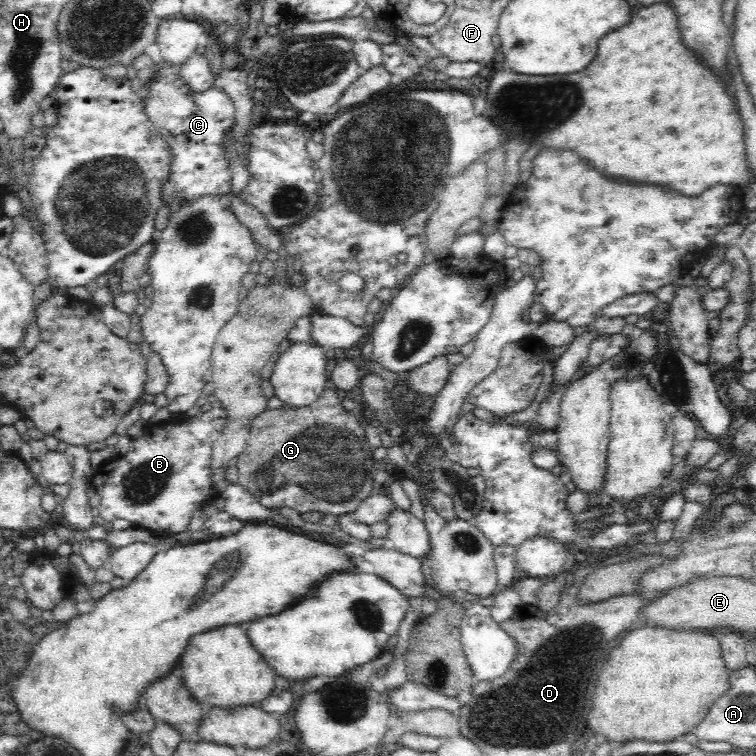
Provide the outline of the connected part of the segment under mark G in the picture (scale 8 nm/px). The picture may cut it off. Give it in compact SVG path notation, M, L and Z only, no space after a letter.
M324 389L312 404L305 407L267 408L253 420L248 444L243 448L242 454L236 456L239 485L262 504L262 496L276 494L278 490L296 484L304 492L308 492L314 502L320 502L308 504L308 510L336 516L354 513L372 492L373 477L379 466L372 457L372 449L362 428L355 413L342 407L338 394L332 389Z

